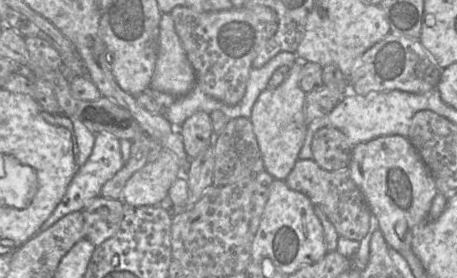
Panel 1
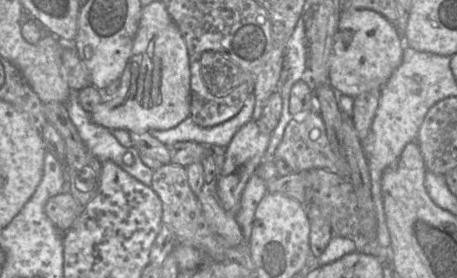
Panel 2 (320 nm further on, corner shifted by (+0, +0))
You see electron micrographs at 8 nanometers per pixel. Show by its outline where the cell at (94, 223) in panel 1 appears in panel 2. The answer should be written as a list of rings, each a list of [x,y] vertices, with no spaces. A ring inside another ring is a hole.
[[[68,191],[51,197],[45,205],[45,213],[55,227],[66,232],[78,218],[83,206]]]

